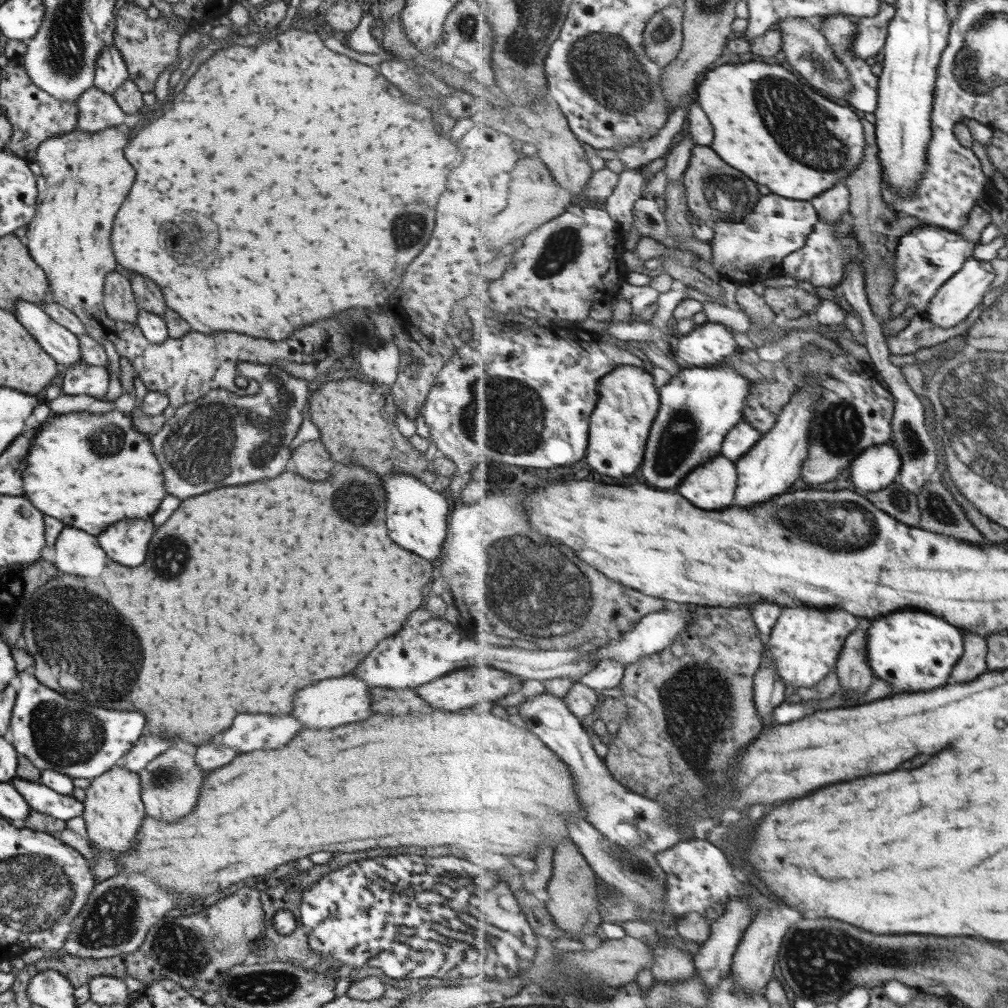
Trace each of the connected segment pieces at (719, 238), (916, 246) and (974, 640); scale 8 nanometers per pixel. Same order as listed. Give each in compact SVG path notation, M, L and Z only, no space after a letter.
M778 194L764 195L757 209L745 222L716 222L714 225L716 236L710 244L713 248L714 268L722 276L728 276L736 282L753 284L758 276L766 276L776 266L782 265L785 258L802 250L820 222L821 214L812 201L790 200Z
M920 225L914 230L911 230L906 236L901 238L899 249L897 252L897 258L892 264L895 266L895 278L896 281L893 285L893 302L896 300L904 300L907 306L916 306L918 314L926 316L929 313L930 305L934 302L941 289L948 284L951 278L957 276L962 269L965 268L965 264L974 256L974 246L978 245L974 242L968 241L960 233L946 230L938 226Z
M966 632L966 652L959 665L954 669L952 681L972 682L980 675L989 672L989 640L980 634Z

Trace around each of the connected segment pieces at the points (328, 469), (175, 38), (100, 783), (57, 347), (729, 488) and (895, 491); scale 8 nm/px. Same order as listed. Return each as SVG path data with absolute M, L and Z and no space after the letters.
M318 439L300 444L291 452L291 458L298 474L312 480L326 480L336 468L336 461L330 460L329 452Z
M127 1L120 7L115 16L113 44L124 59L129 80L134 82L142 93L154 94L158 77L178 58L177 49L181 37L182 35L168 24L168 20L162 19L161 16L158 19L150 19L146 15L146 9L140 8L132 1Z
M116 764L100 777L91 779L91 784L85 789L85 799L82 801L83 818L85 820L90 842L102 850L112 850L112 852L128 852L132 848L134 838L138 838L138 830L141 829L143 818L146 817L145 806L141 799L141 780L139 773L130 772L124 765Z
M28 302L15 304L17 305L14 313L18 322L32 334L46 354L66 367L85 363L81 360L80 345L74 333L54 322L40 305Z
M726 455L716 457L691 472L684 482L684 496L704 510L734 506L740 481L738 462Z
M899 480L880 492L868 494L876 506L885 510L894 518L913 527L921 524L923 517L919 495L908 490Z

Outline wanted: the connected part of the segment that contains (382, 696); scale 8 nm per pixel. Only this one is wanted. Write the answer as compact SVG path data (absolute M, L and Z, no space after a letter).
M372 687L370 692L372 697L371 710L374 712L386 714L410 714L428 712L438 709L428 705L414 688L408 689L386 689L381 687Z

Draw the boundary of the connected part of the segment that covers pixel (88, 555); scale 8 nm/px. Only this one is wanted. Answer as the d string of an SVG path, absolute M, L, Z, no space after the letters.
M64 527L56 539L54 563L59 573L84 578L100 577L108 559L97 536L74 527Z

